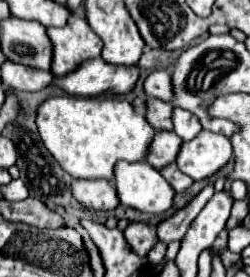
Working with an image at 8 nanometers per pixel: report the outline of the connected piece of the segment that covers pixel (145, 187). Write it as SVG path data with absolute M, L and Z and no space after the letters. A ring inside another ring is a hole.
M119 162L115 164L115 190L123 206L141 212L165 212L173 204L173 188L147 162Z

